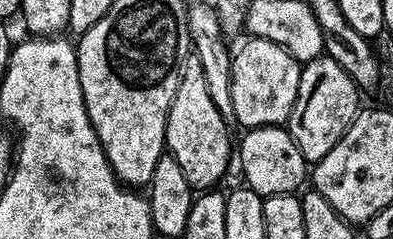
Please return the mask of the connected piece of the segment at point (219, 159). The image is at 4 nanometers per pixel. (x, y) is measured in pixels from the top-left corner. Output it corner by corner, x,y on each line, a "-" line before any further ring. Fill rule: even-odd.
195,56
184,61
180,72
178,92
174,92
174,100
170,104
170,112
166,120
166,136
164,144
167,153
182,167
186,180
193,191
203,192
221,184
224,173
228,170
228,161
234,158
234,138
230,135
230,127
223,120
221,112
207,92
206,79
202,72
202,64

